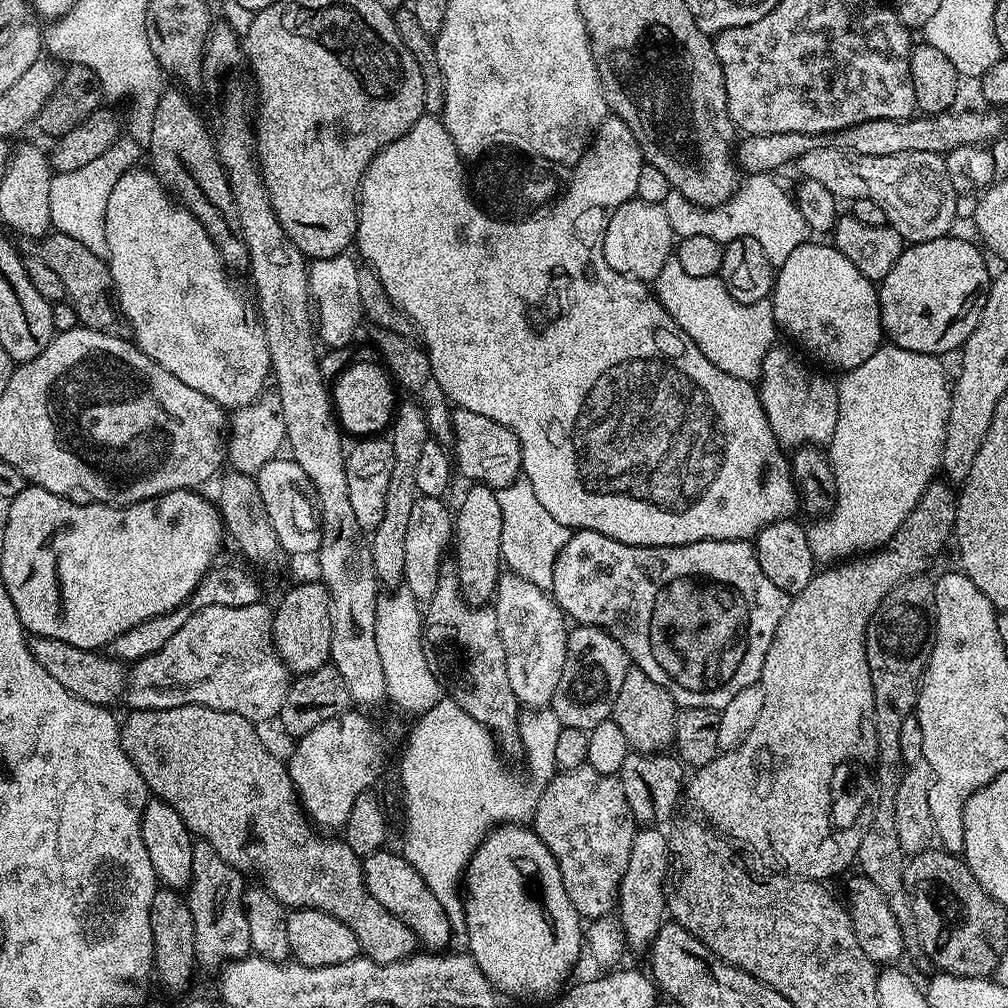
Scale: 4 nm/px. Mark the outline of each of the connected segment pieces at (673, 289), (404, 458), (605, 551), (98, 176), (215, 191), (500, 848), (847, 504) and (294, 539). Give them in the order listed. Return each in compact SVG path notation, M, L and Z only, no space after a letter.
M675 258L666 262L654 281L654 295L670 318L678 322L682 331L726 374L753 382L760 379L760 367L766 354L777 343L778 329L768 300L743 304L728 293L719 276L694 278L686 274Z
M415 402L401 403L397 407L390 425L390 439L394 450L394 470L390 470L390 482L386 486L386 510L382 510L382 522L370 533L372 565L377 581L399 581L404 574L406 562L406 529L410 522L410 513L414 510L417 498L417 463L422 446L429 440L426 414Z
M585 528L573 531L569 535L566 546L562 546L562 550L554 562L550 595L569 621L580 626L602 628L610 633L626 650L629 661L639 671L654 678L654 682L658 682L658 686L662 686L662 690L666 690L680 708L710 708L713 710L724 708L726 702L733 700L734 694L739 694L741 690L746 690L746 686L759 681L762 666L766 662L766 654L770 650L770 642L774 642L778 622L782 622L790 599L787 592L778 590L778 586L774 586L774 582L770 582L770 578L766 578L766 574L762 574L762 566L758 566L756 549L747 540L699 540L689 544L647 548L646 546L623 544L614 538L606 538L606 534L598 534L594 530Z
M122 136L105 154L80 166L78 170L55 173L51 180L50 212L53 227L70 235L86 246L88 250L106 258L105 212L110 193L122 174L135 167L142 158L142 146L130 136Z
M165 87L160 93L150 138L146 142L146 160L148 158L150 171L174 194L179 203L192 211L198 222L202 222L202 226L216 243L216 249L220 251L225 265L232 270L247 269L248 251L244 235L240 233L240 222L236 219L236 199L228 185L224 164L216 152L213 133L208 124L204 125L199 110L192 105L192 100L188 97L191 95L176 88Z
M502 824L499 828L492 829L470 858L468 870L464 873L462 881L462 895L466 910L466 930L468 931L467 951L474 958L474 962L478 962L482 974L496 987L496 991L505 997L521 996L524 1000L546 999L545 1001L547 1001L549 998L555 997L561 991L560 983L571 974L576 959L582 956L582 917L574 910L570 898L566 898L566 886L562 886L562 874L558 870L558 862L554 862L554 854L550 854L550 850L546 850L546 846L537 838L531 827L520 824Z
M884 342L878 351L866 358L866 362L862 362L862 366L839 377L836 389L838 422L826 448L836 479L836 499L823 517L825 520L816 518L813 524L807 525L810 550L818 562L838 562L887 545L902 522L906 522L910 510L914 510L928 485L937 479L952 401L950 372L948 376L942 361L940 356L918 354Z
M275 458L266 462L254 476L262 494L262 502L266 502L266 511L278 534L278 542L289 557L319 553L320 522L312 483L306 478L306 468L298 466L291 458L282 459Z

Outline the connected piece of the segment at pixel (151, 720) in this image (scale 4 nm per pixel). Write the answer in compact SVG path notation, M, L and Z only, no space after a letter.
M187 704L177 708L142 708L129 711L127 714L129 716L122 720L120 724L122 750L126 750L130 762L134 762L138 774L142 774L149 793L155 799L174 806L174 810L178 810L182 822L186 822L188 831L192 833L193 837L205 840L210 846L214 846L214 850L218 850L218 854L222 858L226 858L226 862L230 862L230 866L237 868L240 873L257 872L260 875L259 883L268 888L270 894L274 894L274 898L278 898L278 902L284 905L285 909L313 908L322 914L330 914L330 918L338 918L338 922L342 922L342 926L348 927L354 933L354 938L358 938L361 953L376 964L389 964L390 962L406 960L417 951L418 941L413 932L398 918L394 918L394 914L390 914L390 910L386 910L386 906L382 906L382 902L378 902L378 898L374 898L374 894L370 894L370 890L364 885L364 866L361 857L356 856L354 850L350 850L350 846L344 843L343 839L327 840L324 837L327 835L317 831L312 821L305 816L285 761L283 759L279 760L264 745L263 738L256 733L257 725L253 721L242 718L242 714L230 714L226 710L214 710L197 704Z

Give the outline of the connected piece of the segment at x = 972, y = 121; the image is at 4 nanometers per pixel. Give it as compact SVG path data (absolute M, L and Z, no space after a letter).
M949 110L935 114L916 114L907 120L895 120L894 118L876 118L870 122L859 123L858 126L843 128L841 132L830 132L822 136L814 134L762 134L761 136L745 135L735 145L734 155L736 163L745 173L775 173L775 168L784 168L795 165L802 154L810 154L810 150L819 148L841 148L844 152L854 154L866 154L867 156L889 156L890 154L906 154L907 152L939 152L947 154L954 151L958 146L967 144L984 144L988 140L996 140L1004 132L1004 120L999 116L999 111L984 110L988 112L956 112Z

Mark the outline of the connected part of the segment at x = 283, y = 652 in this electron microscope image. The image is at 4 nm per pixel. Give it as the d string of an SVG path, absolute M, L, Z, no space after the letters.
M315 582L316 584L296 584L284 597L280 600L280 605L275 605L272 613L272 645L276 648L276 652L280 656L280 661L288 667L289 673L303 674L305 672L313 672L318 670L322 665L329 663L330 660L330 602L328 601L328 588L323 582Z

